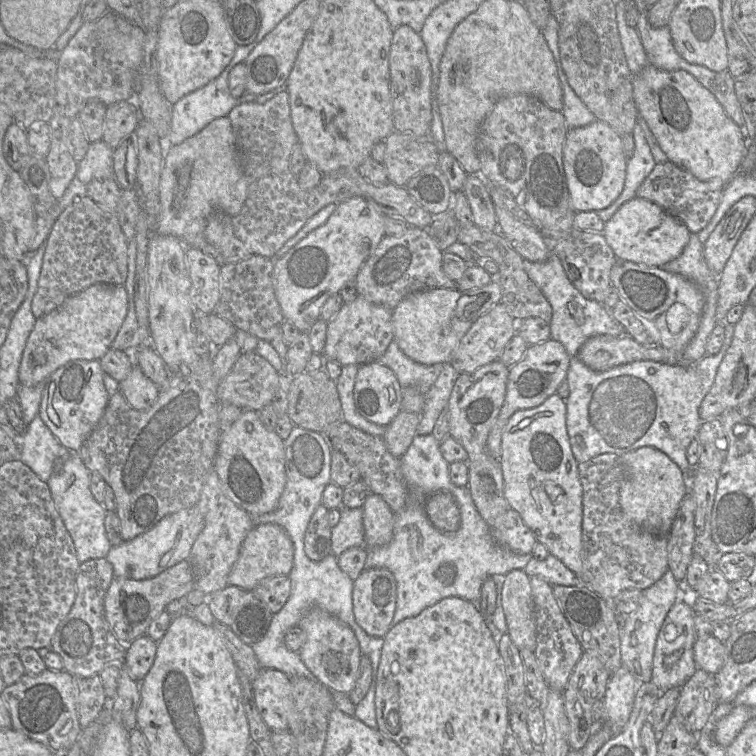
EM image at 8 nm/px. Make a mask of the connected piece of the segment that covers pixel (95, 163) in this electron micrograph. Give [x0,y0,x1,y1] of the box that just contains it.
[76,140,114,185]

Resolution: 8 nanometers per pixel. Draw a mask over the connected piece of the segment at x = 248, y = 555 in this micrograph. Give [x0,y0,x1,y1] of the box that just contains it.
[228,523,293,591]

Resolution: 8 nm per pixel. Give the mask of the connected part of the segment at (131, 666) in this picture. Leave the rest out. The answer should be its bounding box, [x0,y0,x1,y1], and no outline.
[123,634,157,682]

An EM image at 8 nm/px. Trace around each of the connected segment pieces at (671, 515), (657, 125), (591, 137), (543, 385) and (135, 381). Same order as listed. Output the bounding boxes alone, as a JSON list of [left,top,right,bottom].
[[619,446,688,535],[632,64,749,183],[563,119,627,212],[486,338,569,460],[119,365,160,410]]

